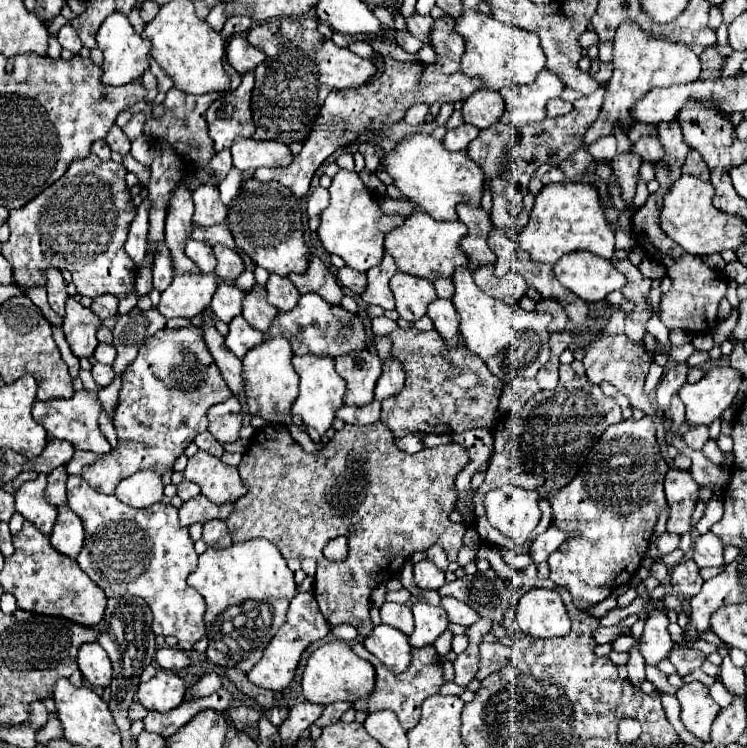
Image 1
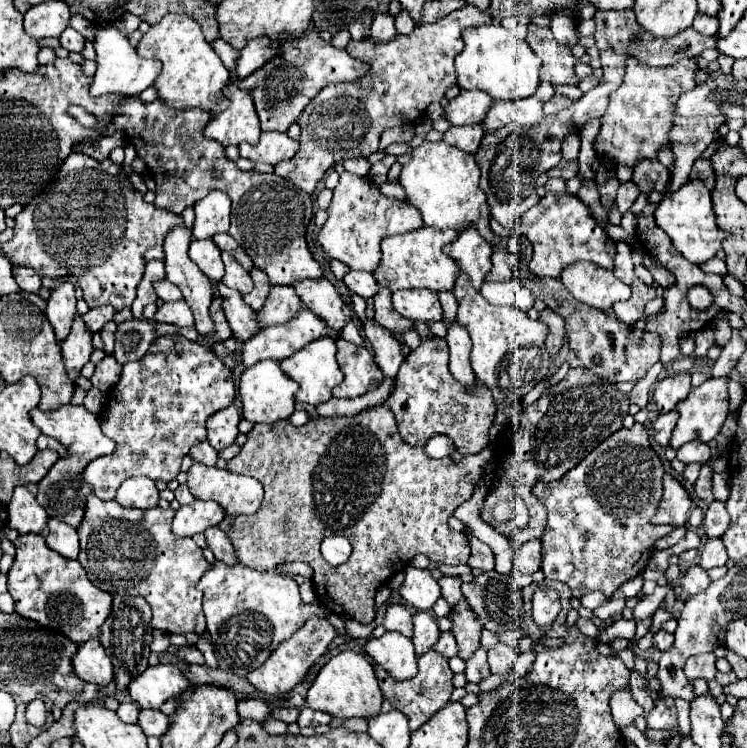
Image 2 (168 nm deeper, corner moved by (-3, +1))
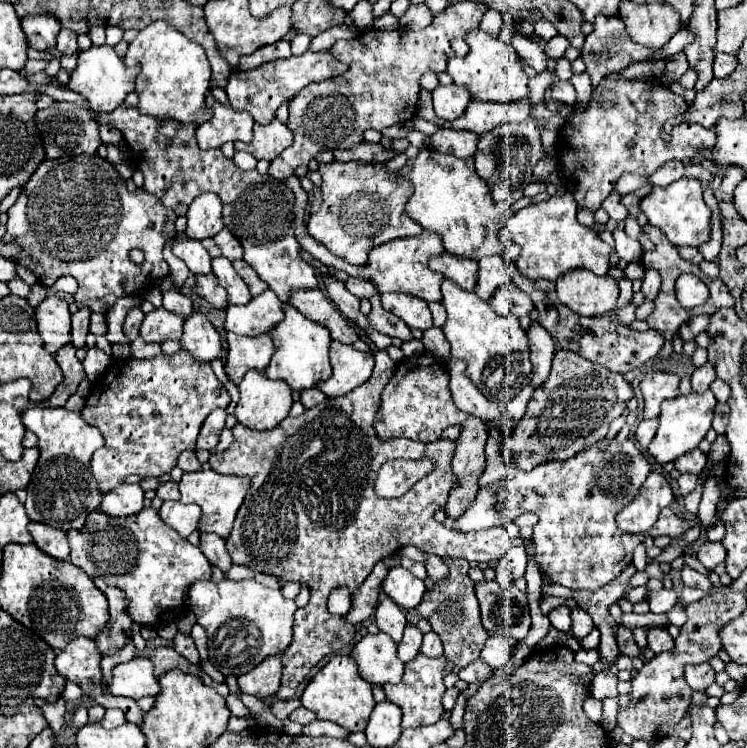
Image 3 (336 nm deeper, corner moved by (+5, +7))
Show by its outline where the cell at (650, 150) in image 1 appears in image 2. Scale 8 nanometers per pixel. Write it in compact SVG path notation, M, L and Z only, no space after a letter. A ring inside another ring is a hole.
M643 160L641 164L637 164L637 168L633 168L633 180L635 180L637 188L645 194L649 194L653 190L663 194L665 186L669 182L669 172L657 160Z

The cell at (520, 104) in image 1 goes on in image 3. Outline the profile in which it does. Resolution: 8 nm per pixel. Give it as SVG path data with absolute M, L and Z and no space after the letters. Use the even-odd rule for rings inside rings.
M471 100L465 114L451 122L451 128L457 130L471 130L475 134L483 134L493 130L503 122L523 122L529 118L531 102L517 100L509 104L493 104L493 102L477 102Z

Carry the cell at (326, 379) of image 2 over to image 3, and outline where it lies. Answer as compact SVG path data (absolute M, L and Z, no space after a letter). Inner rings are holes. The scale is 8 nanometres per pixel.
M287 304L283 308L285 308L285 318L279 322L277 328L271 330L277 350L275 350L269 366L265 368L265 374L271 380L285 380L291 386L291 390L295 390L295 392L303 392L303 390L315 388L315 384L319 380L327 380L331 376L331 364L329 364L331 336L325 326L311 322L291 304Z

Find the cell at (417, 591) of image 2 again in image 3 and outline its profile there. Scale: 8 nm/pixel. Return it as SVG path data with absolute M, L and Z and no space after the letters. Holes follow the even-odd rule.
M397 566L391 568L385 582L383 582L383 592L393 598L401 608L411 610L417 608L423 594L425 594L425 582L417 576L413 576L407 568Z

